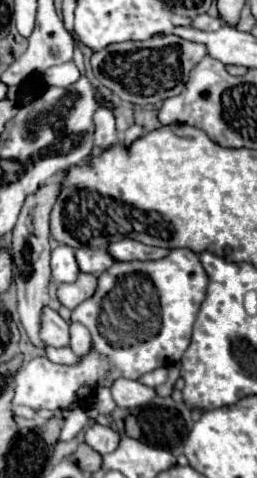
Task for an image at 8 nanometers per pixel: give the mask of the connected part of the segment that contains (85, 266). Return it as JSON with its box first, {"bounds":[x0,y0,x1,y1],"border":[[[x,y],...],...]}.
{"bounds":[75,248,115,276],"border":[[[81,248],[75,254],[77,254],[77,264],[79,264],[81,272],[89,272],[89,274],[95,274],[95,276],[105,272],[115,262],[107,250]]]}

